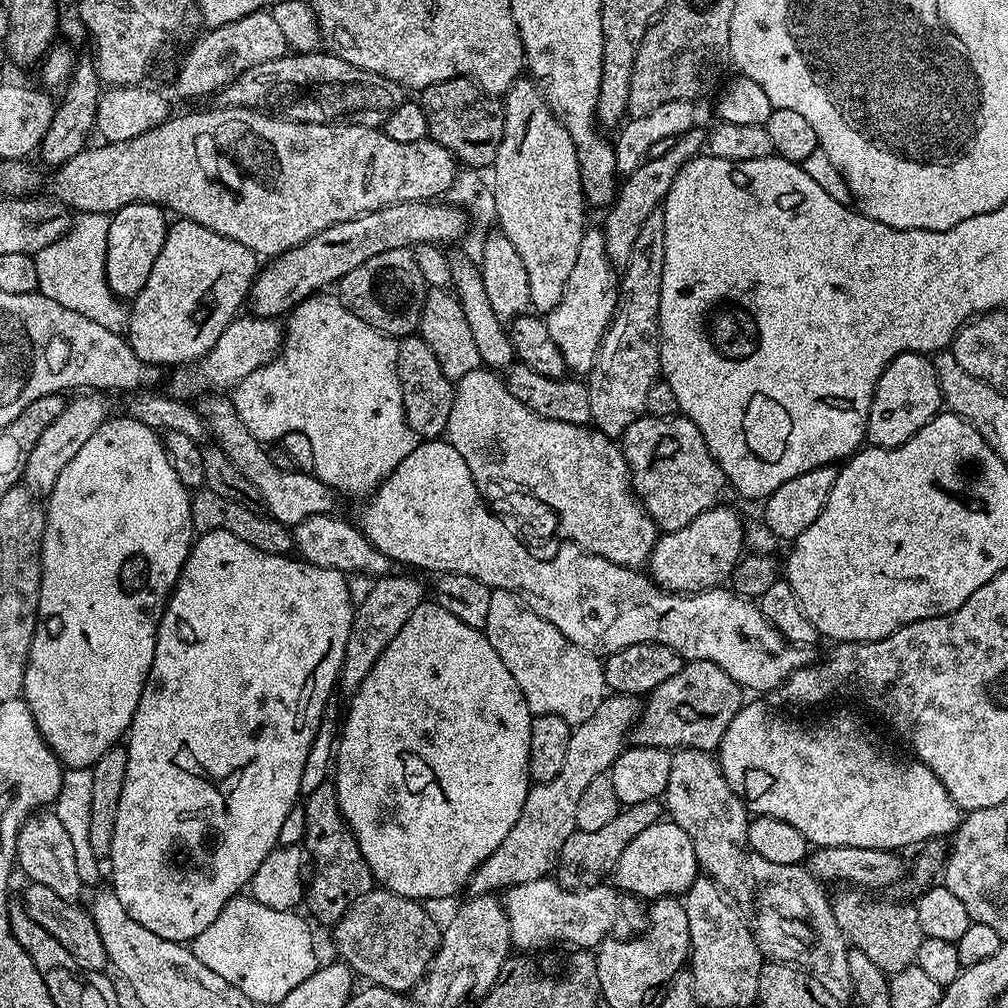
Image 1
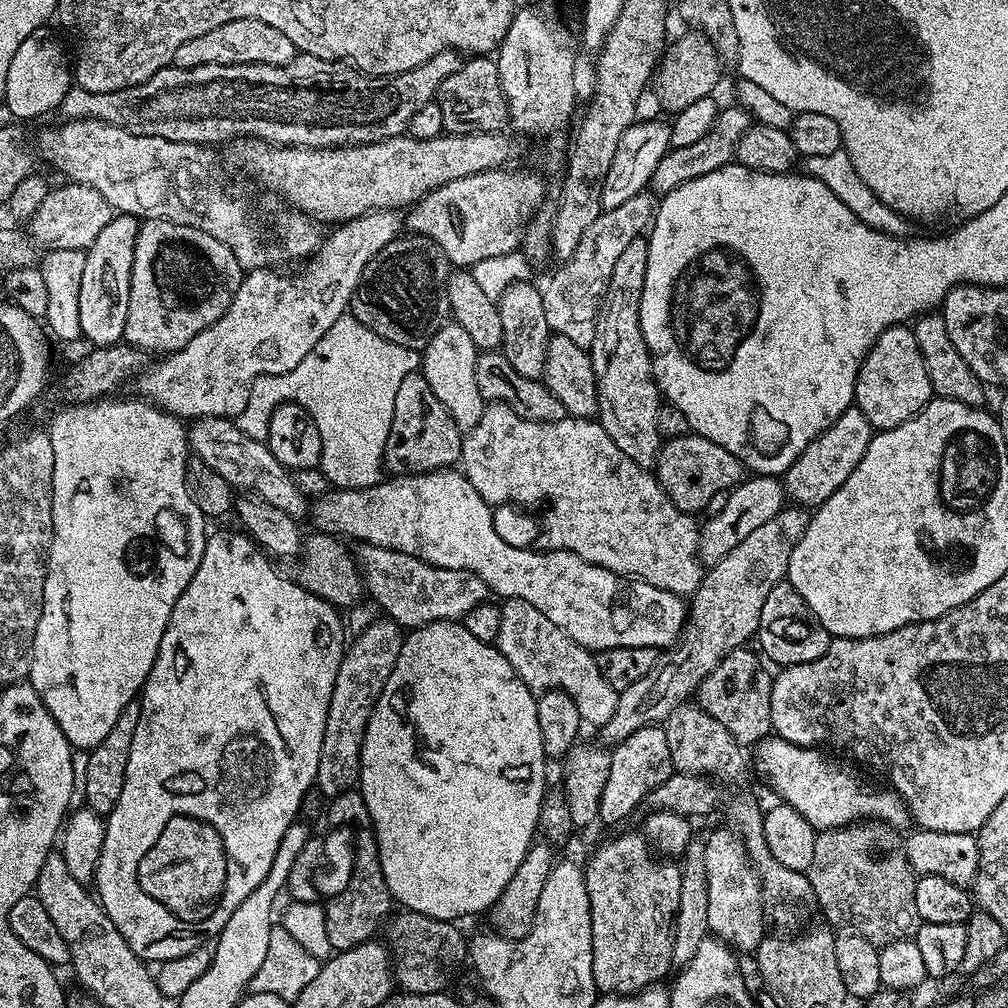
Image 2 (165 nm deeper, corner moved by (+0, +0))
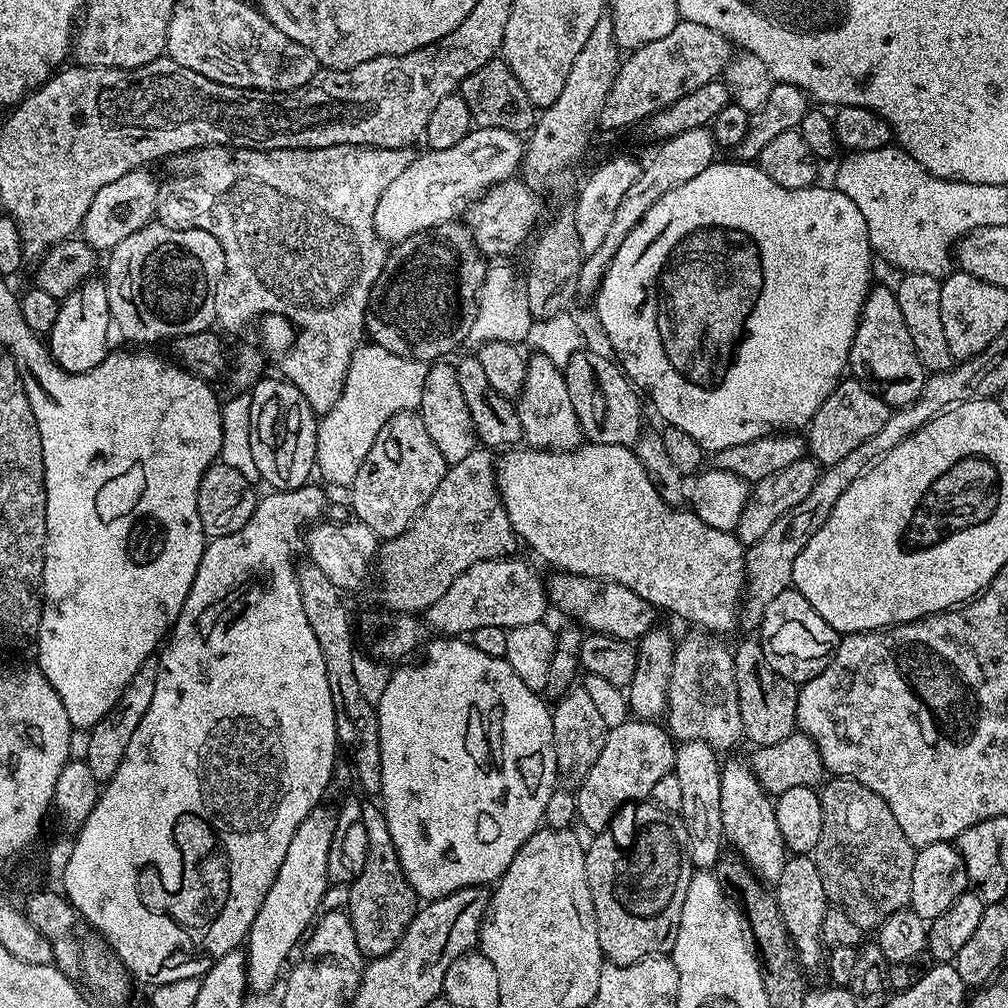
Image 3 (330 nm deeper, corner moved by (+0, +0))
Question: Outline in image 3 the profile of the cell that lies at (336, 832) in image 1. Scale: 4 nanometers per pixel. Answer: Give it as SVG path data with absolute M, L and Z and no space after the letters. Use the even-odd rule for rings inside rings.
M361 803L359 827L364 828L368 849L364 852L364 869L359 869L351 881L346 911L354 926L358 950L365 958L375 958L390 954L407 934L418 911L418 897L398 862L398 850L394 850L394 838L390 838L390 826L386 826L386 814L379 803Z

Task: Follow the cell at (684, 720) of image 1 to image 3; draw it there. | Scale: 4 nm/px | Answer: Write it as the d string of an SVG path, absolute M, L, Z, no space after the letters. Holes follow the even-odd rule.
M753 638L753 640L744 640L740 645L735 645L732 661L734 662L734 670L736 671L736 681L738 682L738 710L742 714L742 726L744 727L745 737L747 737L749 741L752 739L754 742L753 745L762 748L770 746L774 742L782 742L782 738L790 738L790 734L797 731L796 711L798 710L798 684L794 681L788 681L770 666L770 663L766 660L766 654L763 653L763 646L759 639Z

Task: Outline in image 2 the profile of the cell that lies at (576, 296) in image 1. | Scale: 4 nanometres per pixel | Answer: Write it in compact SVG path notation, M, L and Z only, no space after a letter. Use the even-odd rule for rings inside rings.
M645 190L622 202L622 206L603 209L600 216L594 218L586 234L582 234L582 242L578 242L574 254L559 265L560 269L549 278L548 285L543 285L542 306L546 310L548 327L555 335L570 338L570 342L591 349L614 265L624 247L649 227L657 207L657 197Z

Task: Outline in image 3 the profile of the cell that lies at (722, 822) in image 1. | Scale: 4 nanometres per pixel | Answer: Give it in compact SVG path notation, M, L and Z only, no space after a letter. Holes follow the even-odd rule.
M692 630L684 641L677 643L666 713L666 727L677 741L701 740L717 750L732 748L745 739L742 714L738 710L733 649L720 640L723 639L707 631Z

